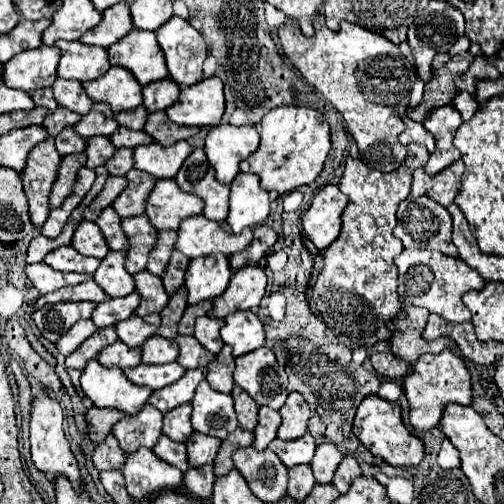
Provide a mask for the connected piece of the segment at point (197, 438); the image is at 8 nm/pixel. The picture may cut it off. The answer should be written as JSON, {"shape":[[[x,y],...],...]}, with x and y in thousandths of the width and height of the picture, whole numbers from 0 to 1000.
{"shape":[[[381,859],[369,875],[369,891],[373,891],[373,919],[377,927],[401,927],[413,919],[425,919],[429,899],[437,895],[437,871],[417,867],[417,863],[397,863],[397,859]]]}

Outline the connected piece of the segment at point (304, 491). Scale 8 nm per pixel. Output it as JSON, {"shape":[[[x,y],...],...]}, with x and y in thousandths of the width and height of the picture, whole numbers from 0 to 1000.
{"shape":[[[603,923],[603,927],[579,927],[571,931],[571,982],[591,994],[591,998],[603,998],[607,986],[615,982],[619,966],[627,962],[627,950],[623,950],[623,938],[619,938],[619,927],[615,923]]]}

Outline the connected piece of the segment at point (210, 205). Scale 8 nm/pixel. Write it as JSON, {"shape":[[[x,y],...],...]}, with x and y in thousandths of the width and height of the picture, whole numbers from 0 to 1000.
{"shape":[[[401,296],[381,300],[381,308],[365,319],[345,355],[361,379],[385,383],[397,395],[405,395],[405,427],[413,435],[444,438],[452,431],[456,371],[433,363],[433,355],[425,351],[425,331],[417,327]]]}

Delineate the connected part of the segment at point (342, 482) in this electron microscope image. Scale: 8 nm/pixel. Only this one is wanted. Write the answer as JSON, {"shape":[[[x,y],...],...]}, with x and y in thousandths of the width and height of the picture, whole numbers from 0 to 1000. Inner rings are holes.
{"shape":[[[687,903],[683,915],[675,919],[675,927],[667,931],[667,942],[663,942],[663,966],[683,982],[690,970],[694,970],[694,958],[718,942],[718,931],[710,923],[710,915],[698,907],[698,903]]]}

